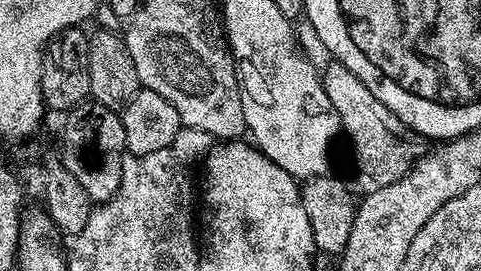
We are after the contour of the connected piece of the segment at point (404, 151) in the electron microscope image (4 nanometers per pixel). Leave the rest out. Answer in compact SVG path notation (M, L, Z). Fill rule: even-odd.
M329 61L323 67L321 84L325 86L327 97L331 97L331 105L341 122L344 138L349 138L353 146L353 163L362 181L369 183L370 188L386 187L399 181L399 177L413 168L414 161L427 153L422 136L398 115L391 113L391 109L387 109L387 105L383 105L383 101L379 101L379 97L375 97L375 93L371 93L371 89L367 89L367 85L363 85L363 81L347 69L347 65Z

